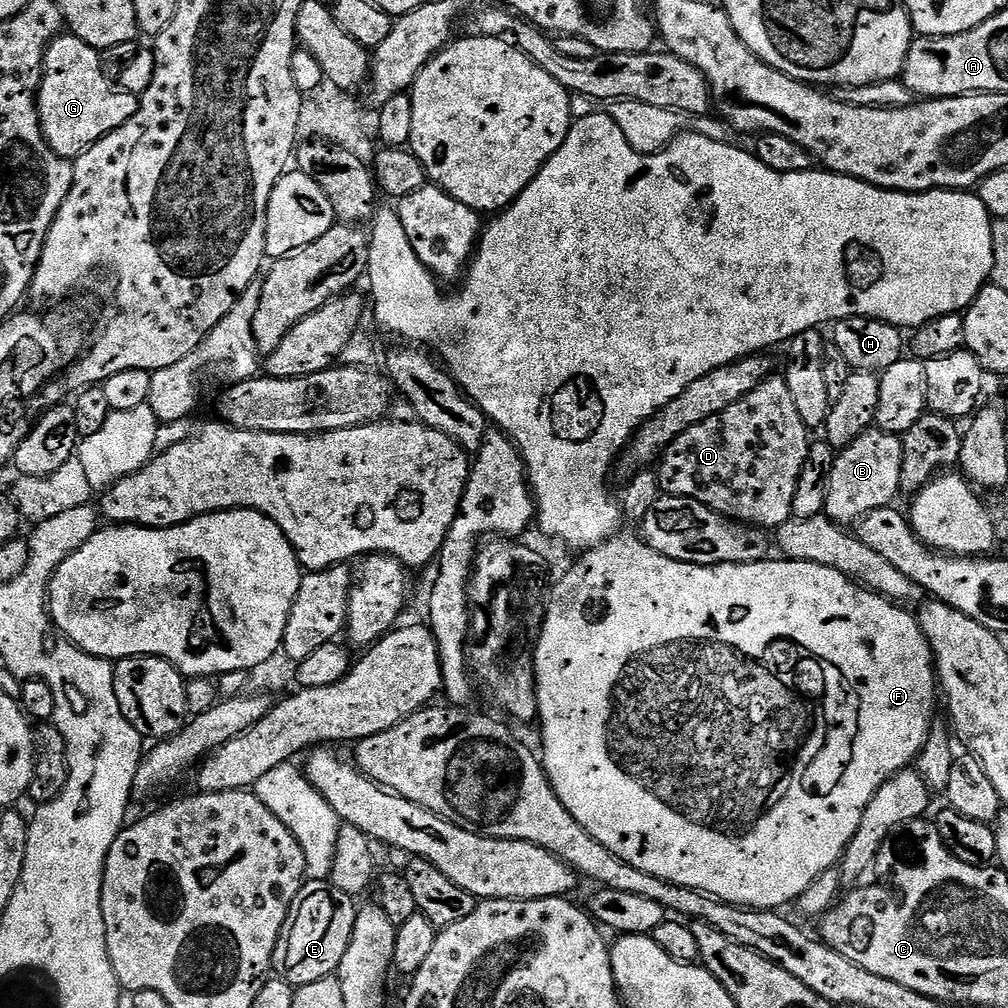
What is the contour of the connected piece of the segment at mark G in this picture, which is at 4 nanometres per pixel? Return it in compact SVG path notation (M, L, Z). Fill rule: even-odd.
M61 34L50 42L48 53L44 55L44 77L40 79L38 107L40 110L40 129L44 140L64 160L72 162L87 152L91 144L98 143L106 134L118 130L140 105L139 95L135 92L123 92L113 84L104 72L104 61L97 49L90 47L82 38L71 34Z

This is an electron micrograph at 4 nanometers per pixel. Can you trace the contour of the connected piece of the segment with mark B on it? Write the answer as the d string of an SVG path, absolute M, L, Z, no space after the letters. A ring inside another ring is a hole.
M875 426L863 432L854 442L850 442L850 446L842 449L837 455L836 461L832 463L832 469L828 475L828 493L826 494L826 506L824 507L823 515L838 525L852 526L866 514L870 514L879 508L889 507L895 501L892 499L901 495L900 475L902 474L903 453L904 441L897 433L881 432Z

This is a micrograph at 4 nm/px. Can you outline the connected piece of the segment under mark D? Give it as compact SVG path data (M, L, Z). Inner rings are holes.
M773 374L758 386L754 386L754 390L750 390L750 394L746 394L746 398L738 398L738 402L734 402L734 406L726 406L726 410L721 416L706 418L706 422L698 422L694 426L690 426L690 430L686 430L682 434L678 434L678 438L674 438L674 442L664 449L658 460L660 491L666 496L681 496L690 498L694 502L702 502L702 506L714 510L729 520L750 524L765 530L775 530L782 527L787 520L793 519L794 490L798 490L798 478L802 474L804 463L808 457L810 447L808 436L810 436L810 429L804 425L798 409L794 406L794 397L790 394L790 386L786 386L783 375Z

